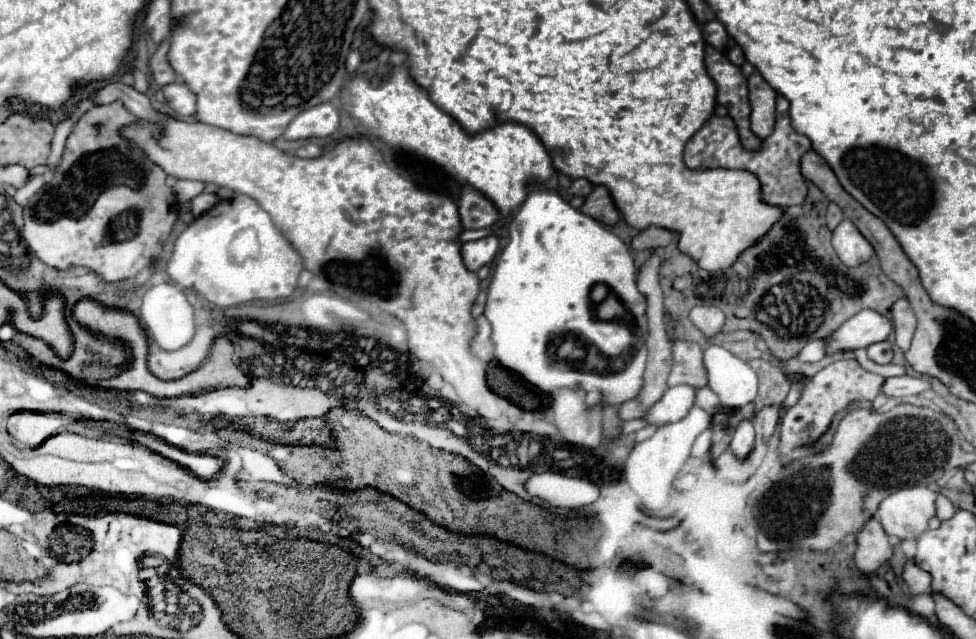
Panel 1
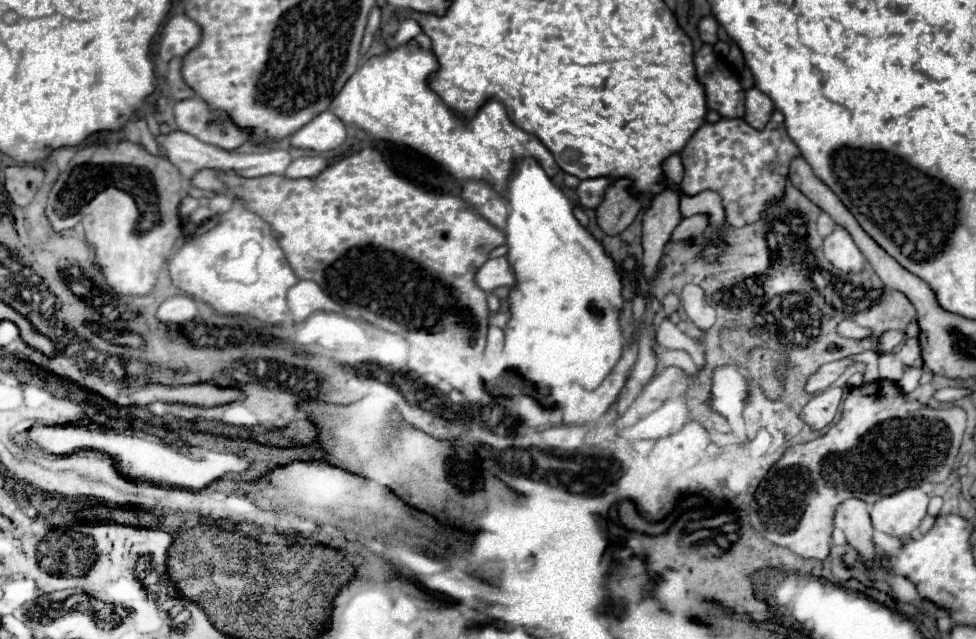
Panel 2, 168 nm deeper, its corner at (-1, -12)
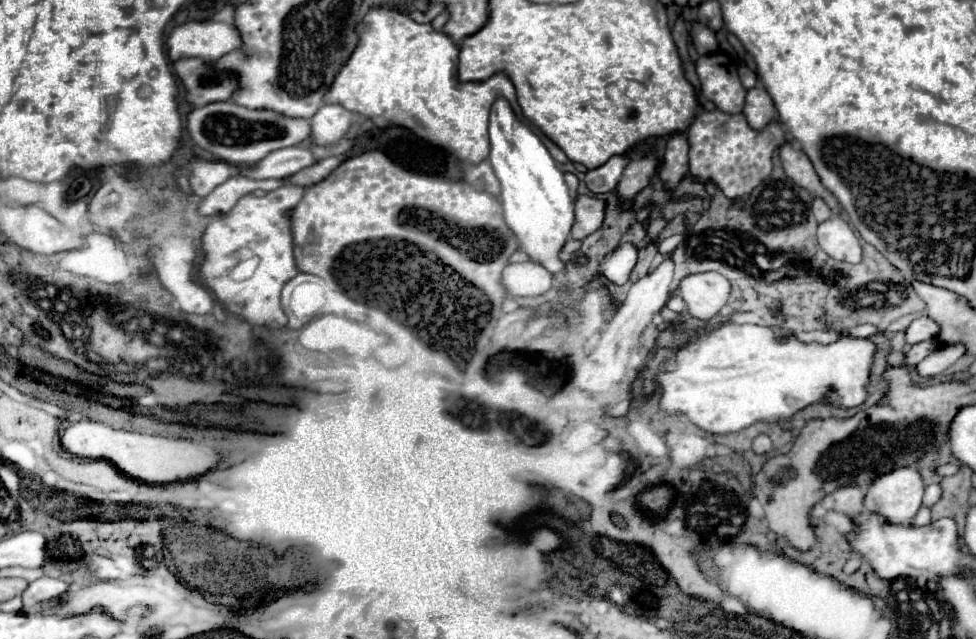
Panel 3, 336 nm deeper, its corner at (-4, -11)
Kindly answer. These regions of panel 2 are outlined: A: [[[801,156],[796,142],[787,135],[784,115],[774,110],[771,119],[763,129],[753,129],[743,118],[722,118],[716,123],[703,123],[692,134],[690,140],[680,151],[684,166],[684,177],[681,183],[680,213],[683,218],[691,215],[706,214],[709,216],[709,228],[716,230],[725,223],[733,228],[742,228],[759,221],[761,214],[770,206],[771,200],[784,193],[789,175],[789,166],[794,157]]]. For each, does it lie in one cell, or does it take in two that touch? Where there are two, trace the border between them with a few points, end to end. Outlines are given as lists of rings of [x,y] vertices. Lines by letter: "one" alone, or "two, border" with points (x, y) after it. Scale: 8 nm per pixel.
A: two, border (683, 194), (692, 195), (707, 189), (714, 190), (721, 198), (725, 222)

